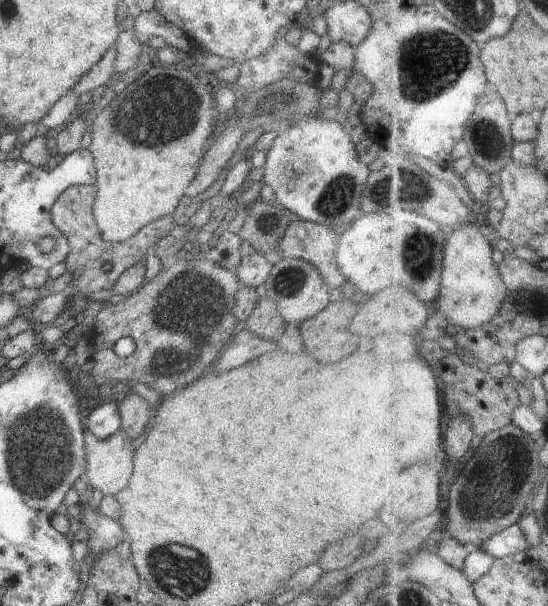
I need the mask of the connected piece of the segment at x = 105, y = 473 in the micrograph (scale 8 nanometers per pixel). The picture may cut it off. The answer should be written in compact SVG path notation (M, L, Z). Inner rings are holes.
M87 427L84 428L84 444L86 449L87 469L84 484L91 484L95 494L115 495L127 487L134 468L134 445L126 436L126 433L119 428L111 437L99 439L95 437Z

